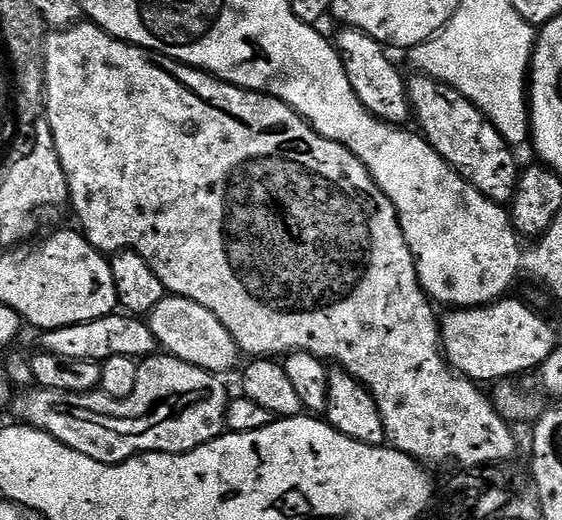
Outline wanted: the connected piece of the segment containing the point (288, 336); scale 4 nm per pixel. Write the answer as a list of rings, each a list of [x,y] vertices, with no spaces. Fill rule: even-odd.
[[[79,21],[73,27],[64,27],[54,29],[47,34],[46,37],[46,114],[45,122],[50,124],[52,129],[52,137],[56,141],[56,153],[60,153],[60,165],[64,165],[64,173],[66,180],[70,186],[69,206],[74,206],[74,211],[78,214],[77,226],[83,235],[86,236],[97,251],[103,253],[117,253],[119,251],[134,251],[140,257],[144,257],[144,261],[148,261],[148,265],[152,269],[152,273],[156,273],[156,277],[160,277],[160,281],[172,295],[183,295],[188,301],[196,301],[196,305],[204,305],[204,309],[208,309],[212,313],[216,313],[216,317],[220,321],[220,325],[224,325],[224,329],[228,329],[228,333],[232,333],[232,337],[236,341],[239,352],[246,357],[285,357],[291,351],[303,351],[304,353],[312,353],[317,359],[329,361],[331,364],[337,365],[341,370],[348,372],[353,379],[358,379],[363,385],[372,392],[376,405],[380,409],[380,417],[384,421],[384,429],[386,430],[386,443],[395,447],[398,451],[408,453],[412,458],[418,460],[423,465],[431,465],[430,463],[459,463],[457,466],[462,469],[472,467],[485,467],[492,463],[504,463],[513,460],[514,455],[514,435],[511,424],[498,414],[498,410],[494,408],[491,396],[486,395],[481,386],[473,379],[459,377],[452,370],[449,363],[446,362],[446,356],[442,349],[442,332],[440,330],[439,316],[434,316],[435,308],[432,306],[431,300],[428,298],[421,285],[418,284],[418,270],[414,264],[412,253],[406,244],[404,233],[400,229],[400,221],[396,209],[392,205],[392,201],[385,195],[383,191],[376,185],[376,181],[368,173],[368,169],[361,161],[351,153],[344,145],[340,145],[336,141],[328,141],[320,133],[316,133],[310,128],[310,124],[292,110],[284,101],[280,101],[275,95],[267,95],[261,91],[249,91],[243,87],[237,87],[231,83],[225,83],[223,79],[218,79],[211,75],[208,71],[203,71],[197,67],[190,67],[187,63],[178,63],[175,59],[170,59],[166,55],[161,55],[158,51],[149,51],[143,47],[137,47],[134,43],[125,43],[123,39],[117,39],[107,33],[103,27],[89,21]]]

